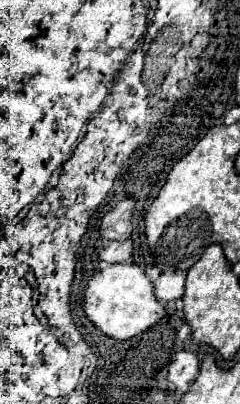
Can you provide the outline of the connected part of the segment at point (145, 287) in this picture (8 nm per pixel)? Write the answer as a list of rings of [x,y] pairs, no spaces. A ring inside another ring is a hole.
[[[112,264],[98,270],[86,288],[84,310],[90,322],[96,324],[106,336],[116,340],[128,340],[136,334],[146,332],[150,326],[166,318],[166,308],[154,296],[154,284],[138,264]]]

